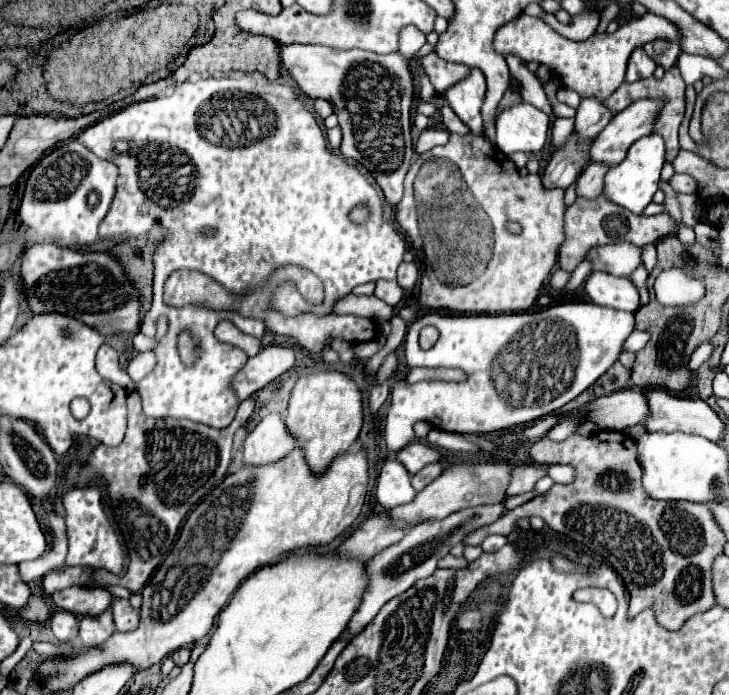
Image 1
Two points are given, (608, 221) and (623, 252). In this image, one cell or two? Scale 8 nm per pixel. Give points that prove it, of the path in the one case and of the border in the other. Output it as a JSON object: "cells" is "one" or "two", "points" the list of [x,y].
{"cells":"two","points":[[587,258],[591,249],[615,242],[629,241],[643,248]]}

